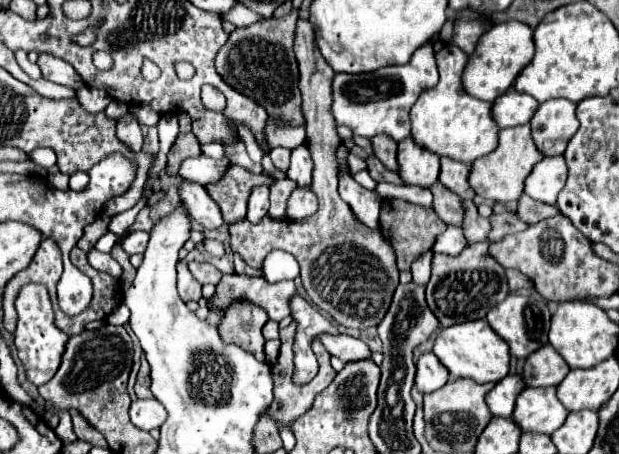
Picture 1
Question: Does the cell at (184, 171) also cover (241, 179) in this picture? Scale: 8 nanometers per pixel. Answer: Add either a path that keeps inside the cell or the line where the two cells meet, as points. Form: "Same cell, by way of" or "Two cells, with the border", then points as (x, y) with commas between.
Two cells, with the border (206, 189), (209, 188), (210, 185), (218, 185), (218, 183), (222, 181), (222, 177), (226, 175), (226, 171), (230, 169), (230, 167), (233, 164)

